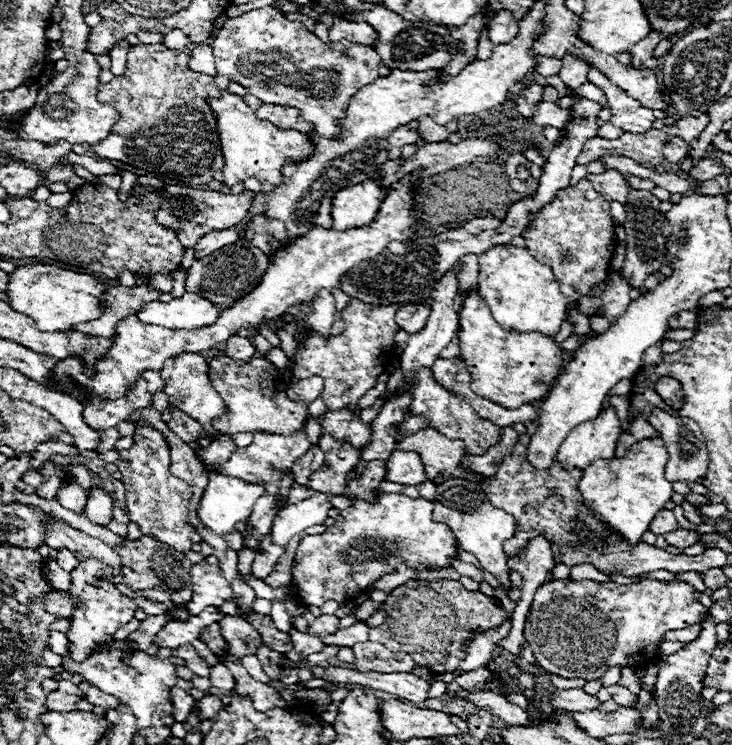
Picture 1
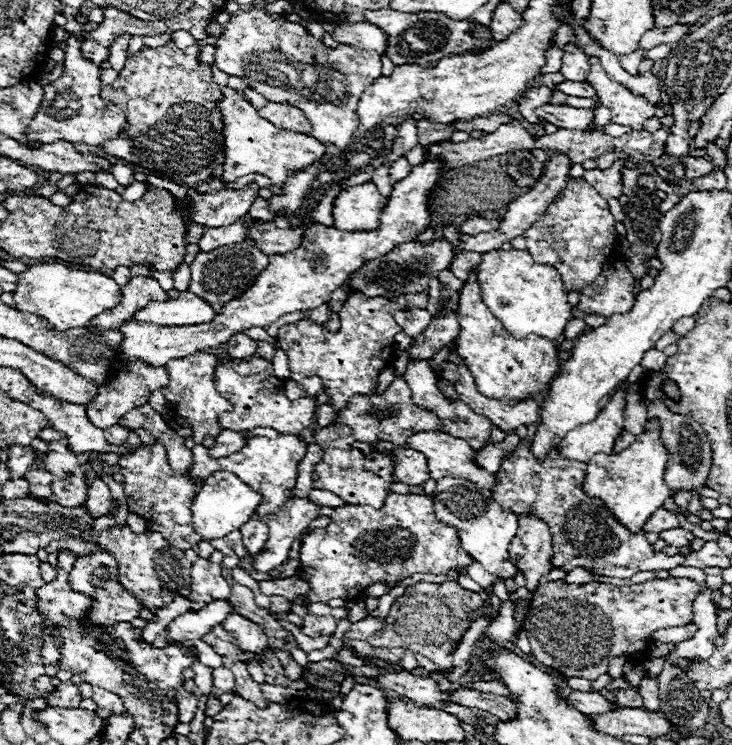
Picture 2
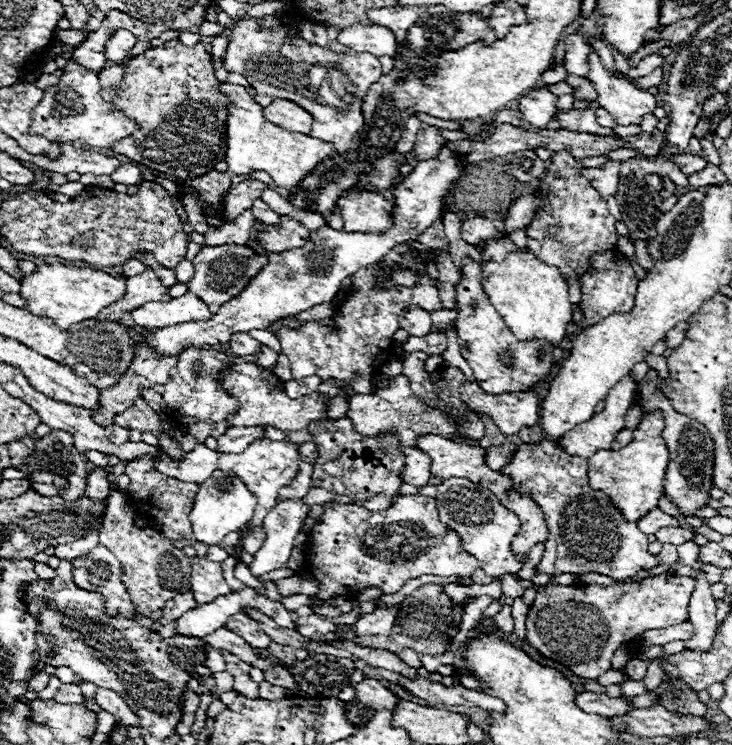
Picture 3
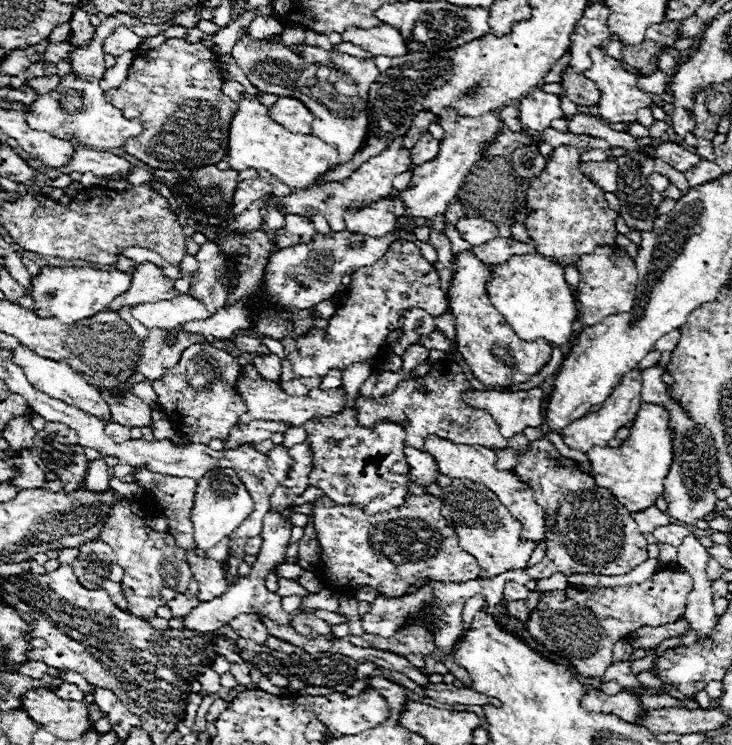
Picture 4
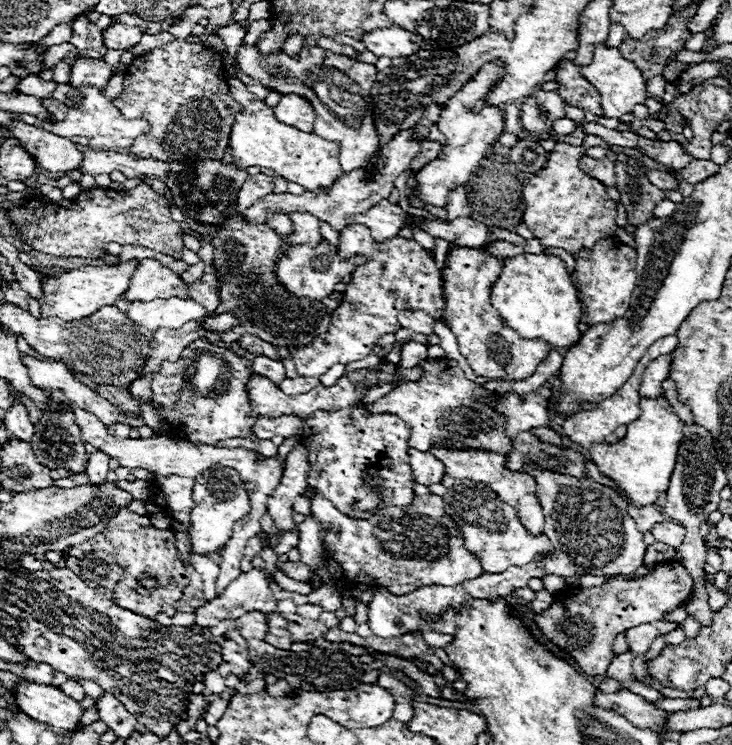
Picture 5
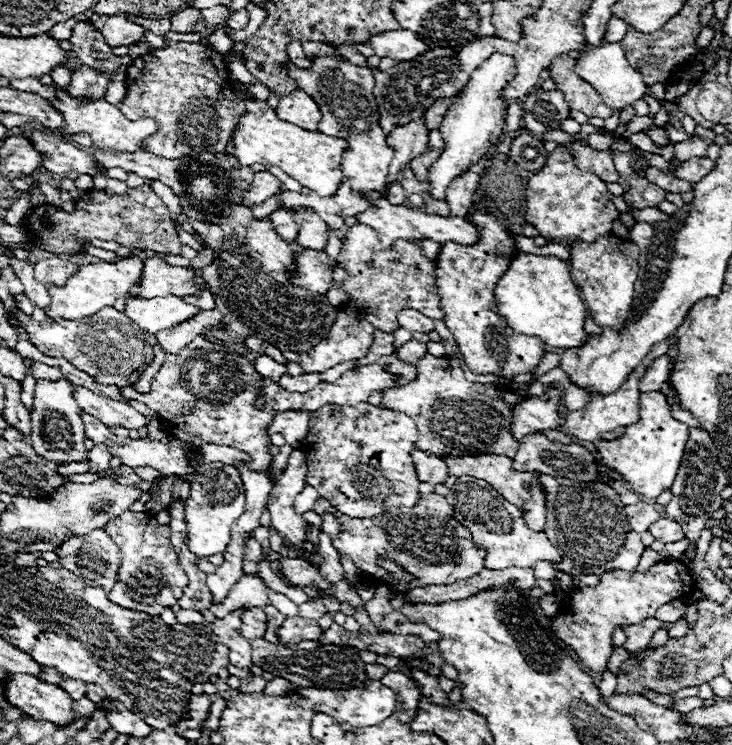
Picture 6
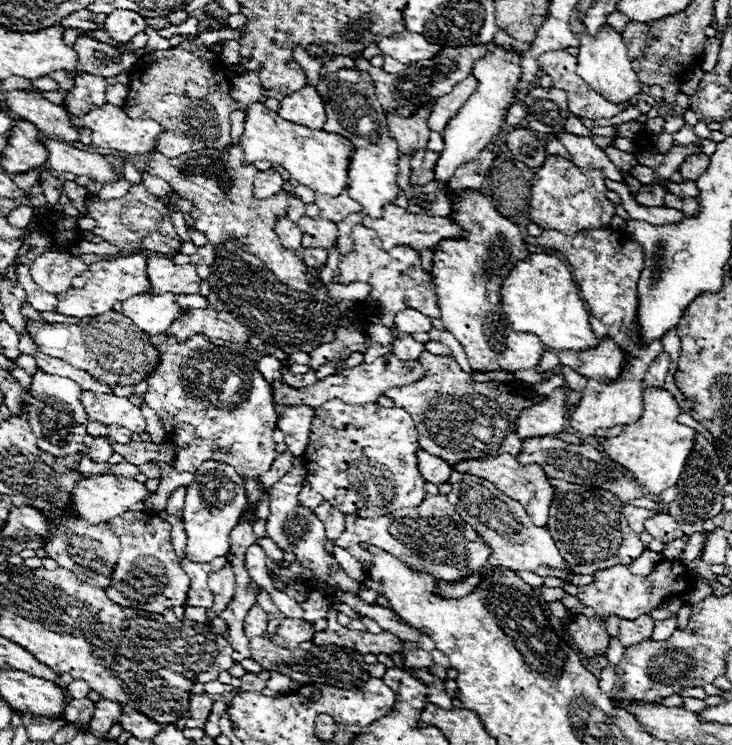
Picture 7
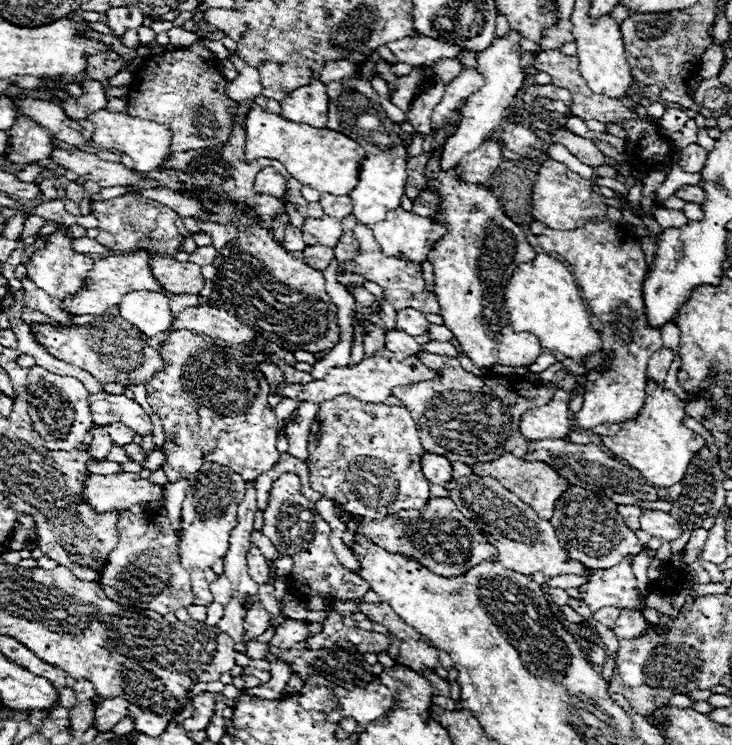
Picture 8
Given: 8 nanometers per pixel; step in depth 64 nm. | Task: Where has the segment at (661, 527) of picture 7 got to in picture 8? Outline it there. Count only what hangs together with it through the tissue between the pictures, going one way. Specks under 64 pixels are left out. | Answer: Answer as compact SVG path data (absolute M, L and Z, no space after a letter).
M646 510L640 518L640 528L662 540L676 540L682 534L680 524L668 512L660 512L660 510L654 510L654 512Z

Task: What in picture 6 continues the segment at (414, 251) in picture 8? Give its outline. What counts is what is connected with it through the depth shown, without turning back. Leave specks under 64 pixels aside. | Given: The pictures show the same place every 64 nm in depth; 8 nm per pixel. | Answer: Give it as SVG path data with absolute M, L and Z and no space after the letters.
M380 198L376 202L376 208L368 208L366 212L362 212L360 216L356 216L358 222L368 224L370 228L376 230L378 240L388 248L394 240L402 238L402 240L414 240L418 242L420 238L432 238L434 242L456 242L456 244L466 244L472 246L478 242L478 228L472 226L468 220L464 218L442 218L436 214L424 214L424 212L414 212L408 210L406 206L394 206L390 204L386 198Z

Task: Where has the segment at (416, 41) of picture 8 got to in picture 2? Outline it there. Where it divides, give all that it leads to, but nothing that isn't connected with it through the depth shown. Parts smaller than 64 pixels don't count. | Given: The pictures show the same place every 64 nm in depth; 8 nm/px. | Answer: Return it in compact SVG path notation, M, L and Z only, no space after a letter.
M336 24L332 38L340 44L350 44L356 48L370 48L380 54L386 52L386 34L374 24Z

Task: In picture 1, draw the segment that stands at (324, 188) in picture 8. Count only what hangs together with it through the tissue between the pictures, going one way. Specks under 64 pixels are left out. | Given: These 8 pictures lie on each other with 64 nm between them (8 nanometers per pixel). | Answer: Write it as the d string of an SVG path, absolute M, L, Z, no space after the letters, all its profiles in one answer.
M222 90L220 98L208 98L208 104L216 116L218 122L218 136L222 144L222 156L224 156L224 184L234 186L236 182L244 182L246 178L254 176L258 180L268 180L270 184L278 186L282 182L280 168L284 162L300 162L314 154L314 146L308 140L306 134L296 130L282 130L270 124L268 120L260 120L254 116L254 110L246 106L246 102L230 94L228 90Z

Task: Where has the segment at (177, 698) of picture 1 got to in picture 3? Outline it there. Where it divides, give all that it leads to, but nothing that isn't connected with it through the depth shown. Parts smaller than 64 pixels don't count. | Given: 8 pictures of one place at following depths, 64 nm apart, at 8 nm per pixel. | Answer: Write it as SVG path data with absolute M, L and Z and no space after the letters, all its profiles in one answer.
M184 690L184 706L182 706L182 724L186 726L192 726L194 722L194 714L198 710L198 704L200 704L200 698L198 694L190 692L190 690Z

